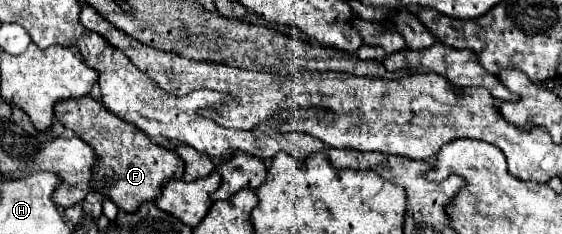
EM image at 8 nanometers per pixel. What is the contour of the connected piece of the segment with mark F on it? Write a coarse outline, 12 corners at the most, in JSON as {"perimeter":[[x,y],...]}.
{"perimeter":[[92,96],[54,106],[96,152],[92,188],[124,212],[156,200],[182,158]]}

